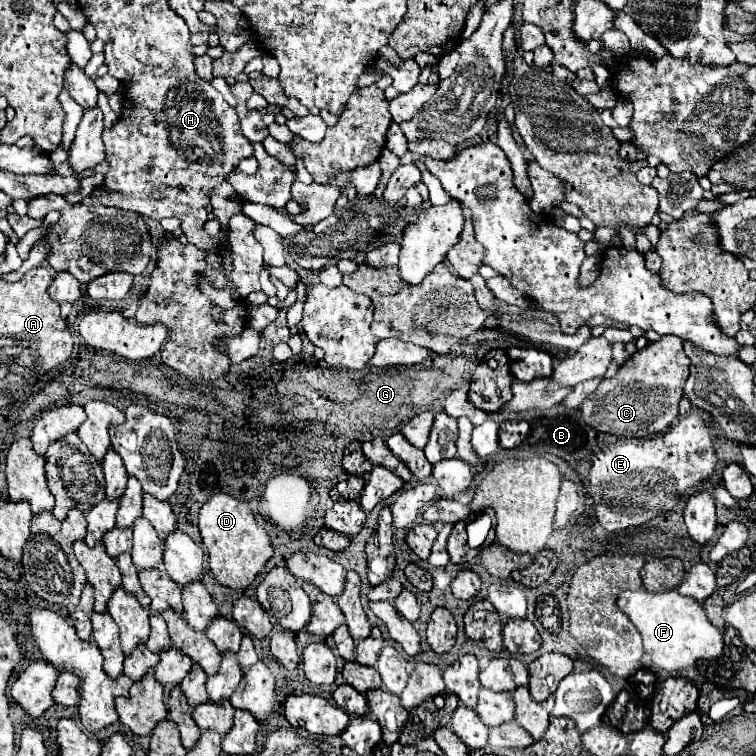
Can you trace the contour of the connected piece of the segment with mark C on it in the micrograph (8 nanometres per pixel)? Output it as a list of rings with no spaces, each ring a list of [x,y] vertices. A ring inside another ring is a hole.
[[[663,336],[659,342],[651,342],[627,358],[613,378],[603,378],[597,390],[581,402],[581,418],[599,432],[625,438],[645,438],[663,432],[679,414],[677,404],[683,398],[687,376],[689,358],[683,352],[683,340]]]

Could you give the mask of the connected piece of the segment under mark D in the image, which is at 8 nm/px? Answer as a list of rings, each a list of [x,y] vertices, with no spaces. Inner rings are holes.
[[[217,494],[201,506],[199,512],[201,542],[209,554],[209,568],[219,584],[231,590],[245,590],[251,586],[267,560],[273,556],[273,546],[267,532],[255,522],[249,504],[229,494]]]

